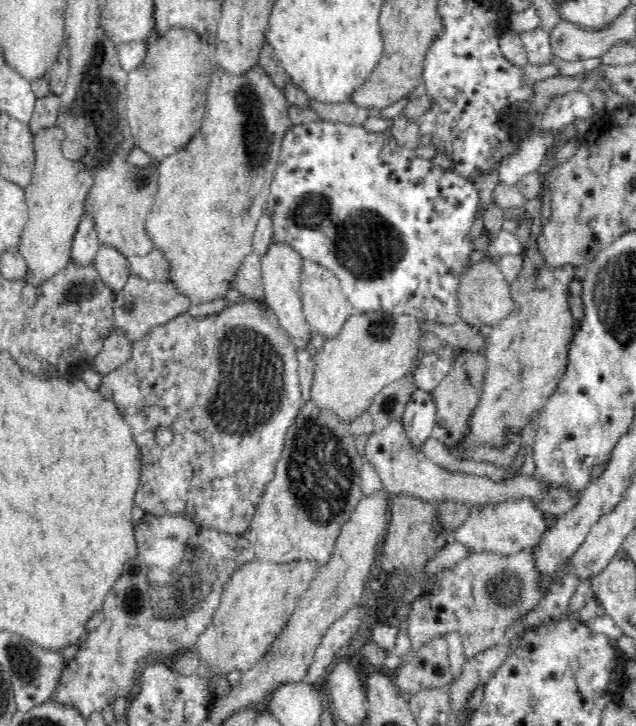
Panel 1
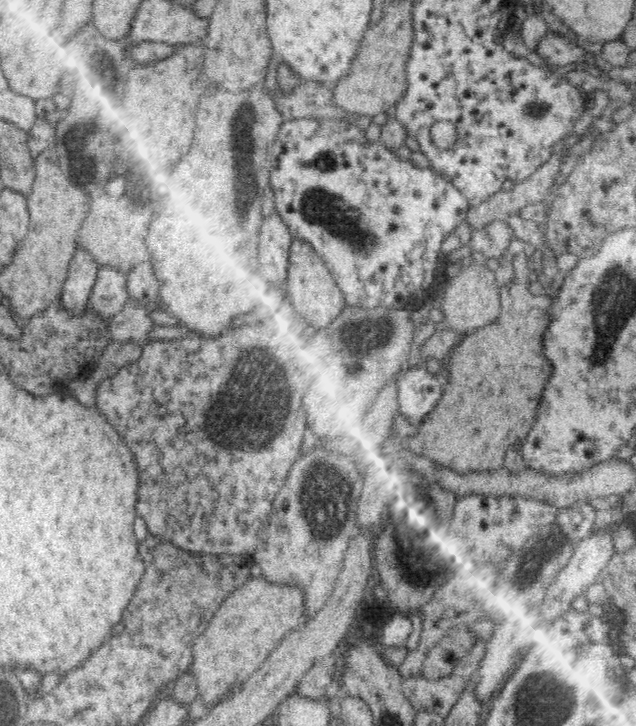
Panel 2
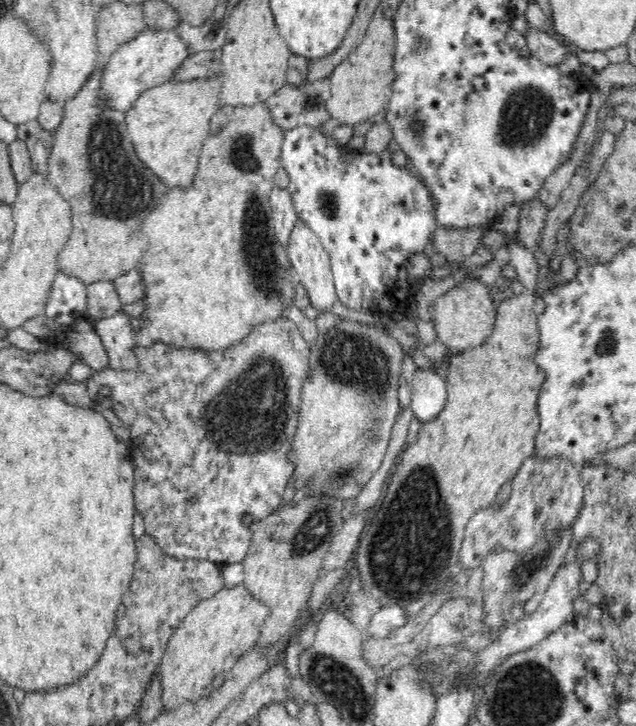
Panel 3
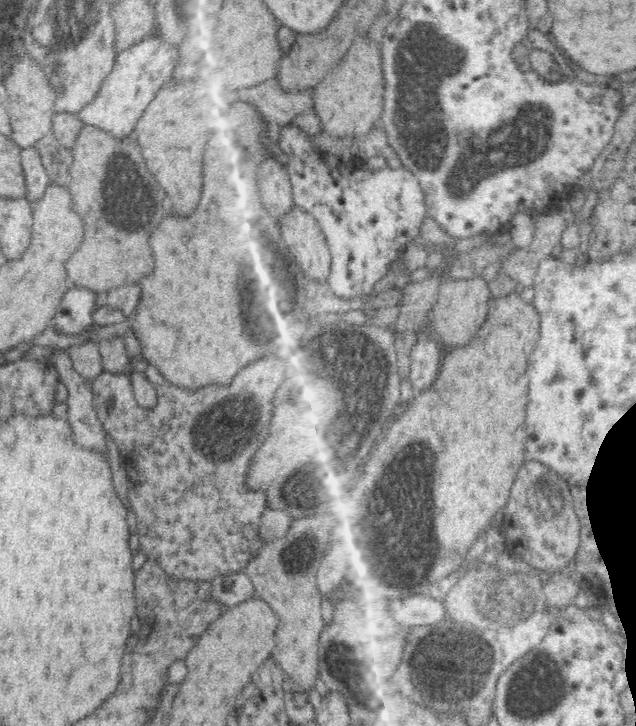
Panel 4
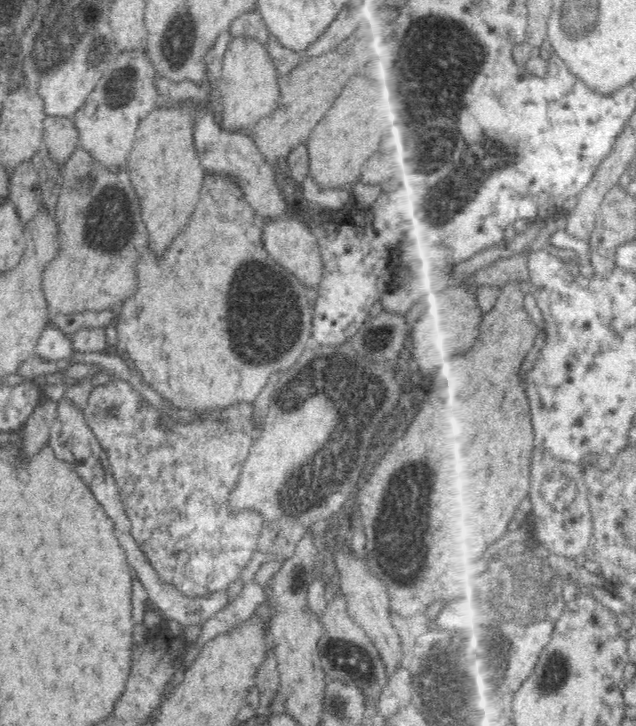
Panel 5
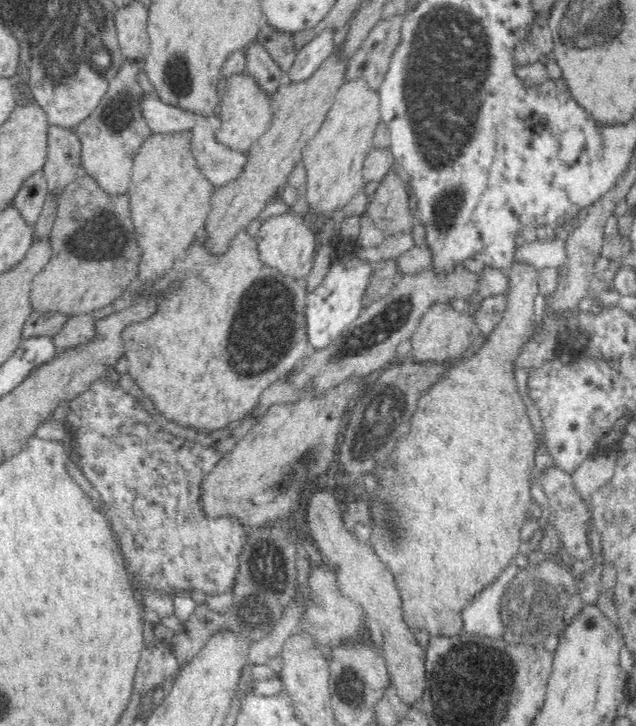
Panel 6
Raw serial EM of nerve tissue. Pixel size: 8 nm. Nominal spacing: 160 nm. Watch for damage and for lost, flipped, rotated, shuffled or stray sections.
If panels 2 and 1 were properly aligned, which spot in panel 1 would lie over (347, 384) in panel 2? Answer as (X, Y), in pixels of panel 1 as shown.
(354, 387)

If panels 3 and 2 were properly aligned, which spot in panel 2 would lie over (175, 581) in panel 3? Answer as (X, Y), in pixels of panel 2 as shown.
(188, 592)

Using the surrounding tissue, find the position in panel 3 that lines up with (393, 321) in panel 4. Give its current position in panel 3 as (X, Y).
(393, 337)

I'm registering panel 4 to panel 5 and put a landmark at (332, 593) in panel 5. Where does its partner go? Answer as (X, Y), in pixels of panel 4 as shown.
(329, 589)

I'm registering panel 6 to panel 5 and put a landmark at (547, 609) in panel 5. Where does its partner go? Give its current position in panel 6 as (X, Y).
(550, 634)

